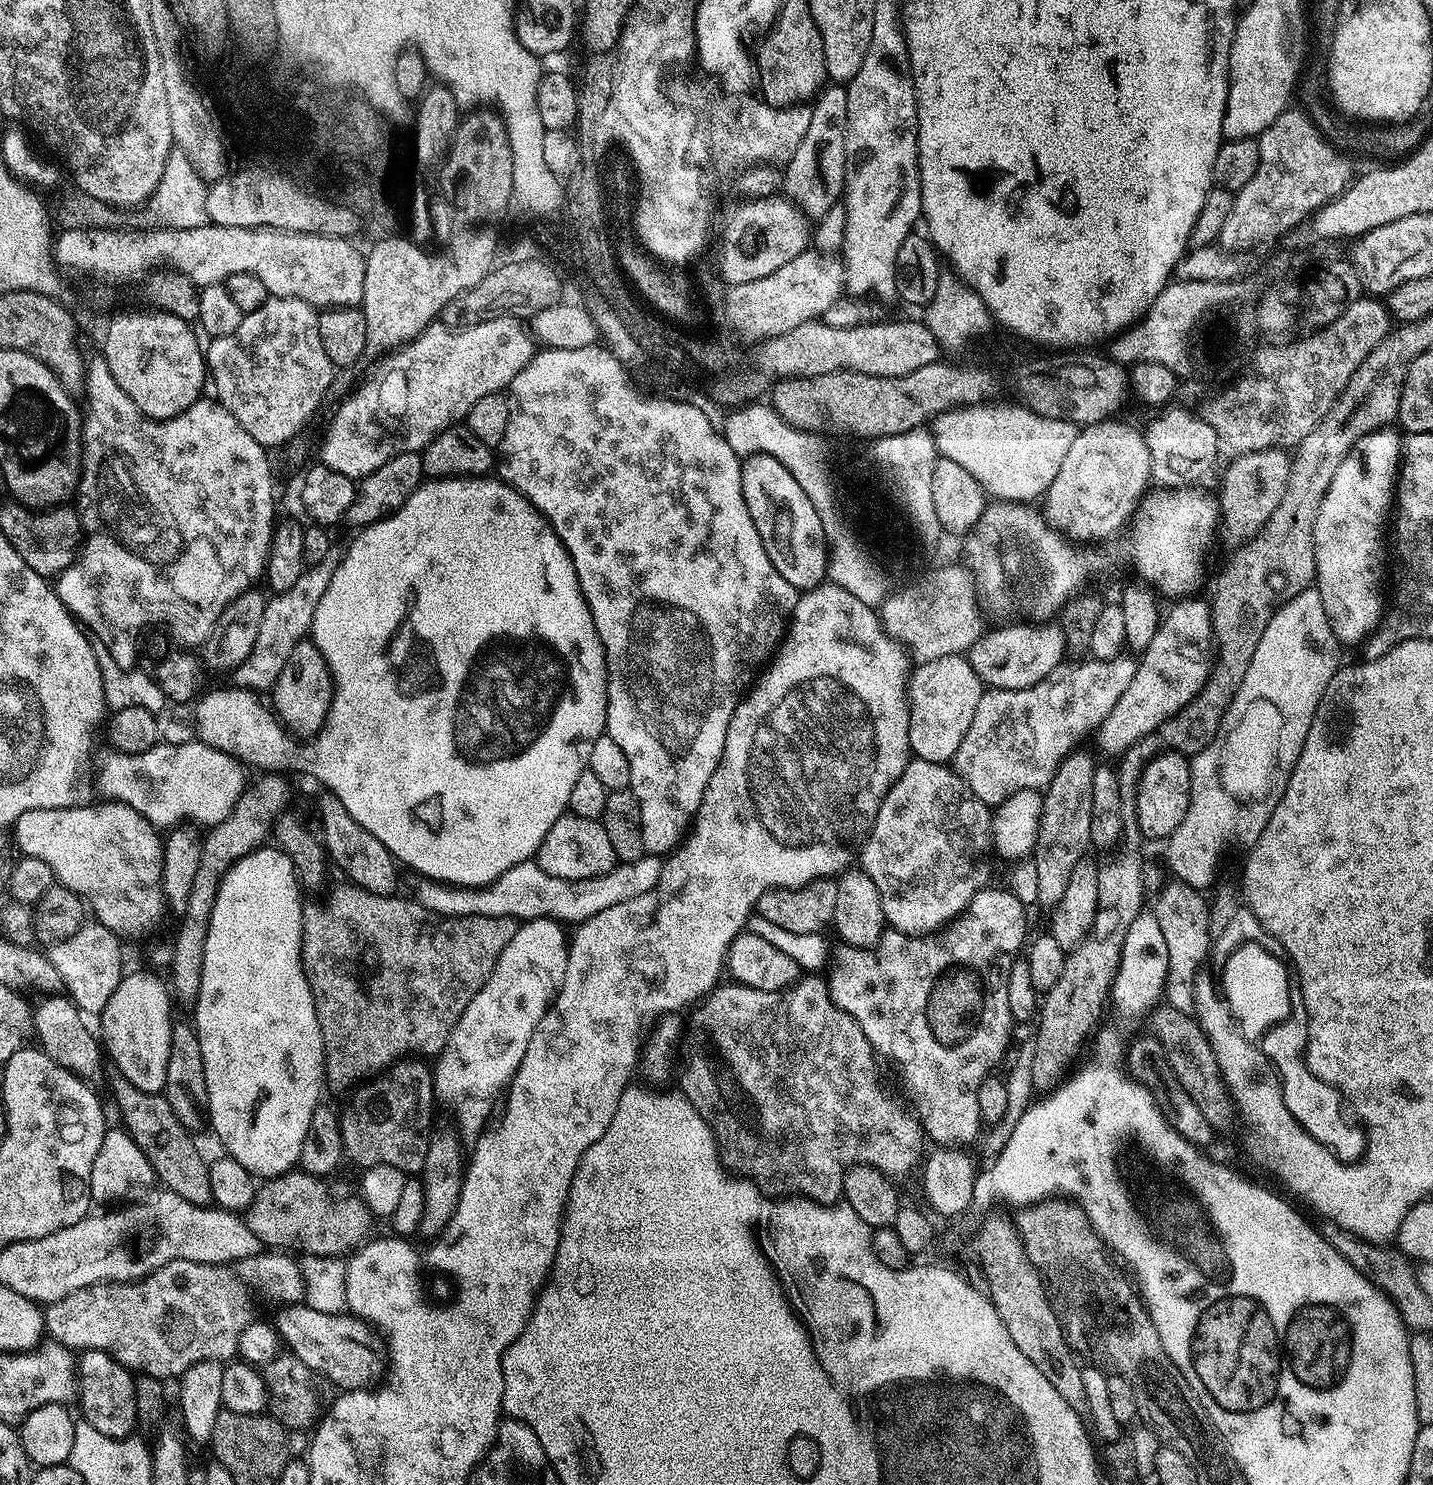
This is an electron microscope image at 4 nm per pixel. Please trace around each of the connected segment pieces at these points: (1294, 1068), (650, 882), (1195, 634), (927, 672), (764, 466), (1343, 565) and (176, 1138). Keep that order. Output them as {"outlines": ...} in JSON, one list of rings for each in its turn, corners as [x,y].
{"outlines":[[[[1290,974],[1289,995],[1291,1010],[1282,1022],[1275,1024],[1265,1036],[1261,1037],[1260,1047],[1269,1061],[1275,1065],[1283,1086],[1283,1100],[1296,1121],[1316,1141],[1326,1145],[1340,1160],[1355,1163],[1364,1155],[1367,1137],[1363,1129],[1347,1122],[1342,1110],[1344,1102],[1339,1091],[1324,1080],[1319,1079],[1307,1066],[1306,1051],[1309,1036],[1309,1018],[1302,994],[1301,978],[1298,974]]],[[[646,854],[633,864],[617,863],[605,876],[567,880],[546,874],[535,862],[525,862],[506,870],[494,883],[482,888],[447,884],[416,874],[412,876],[411,895],[426,910],[443,916],[510,916],[517,922],[548,917],[559,922],[583,922],[594,914],[602,914],[602,910],[610,910],[610,906],[618,906],[618,902],[630,902],[630,898],[646,894],[658,882],[661,863],[659,855]]],[[[1180,598],[1172,609],[1163,613],[1158,630],[1150,646],[1139,657],[1134,679],[1126,686],[1126,694],[1114,702],[1110,714],[1100,723],[1094,740],[1108,756],[1123,756],[1134,742],[1146,738],[1166,718],[1178,714],[1186,702],[1198,694],[1208,677],[1209,667],[1214,659],[1212,639],[1212,609],[1209,601],[1200,598]]],[[[964,654],[926,660],[919,667],[911,673],[908,684],[910,752],[926,762],[948,764],[962,738],[966,738],[966,730],[970,730],[974,710],[978,710],[978,698],[982,698],[986,685],[974,674],[974,666],[970,666]]],[[[763,453],[751,454],[743,459],[743,498],[750,518],[758,529],[758,536],[774,568],[797,590],[805,592],[823,583],[827,577],[828,536],[824,531],[824,518],[819,508],[802,490],[799,480],[776,460]]],[[[1377,430],[1366,432],[1357,440],[1346,458],[1334,470],[1334,478],[1324,492],[1314,522],[1314,558],[1316,578],[1314,587],[1320,591],[1322,606],[1328,615],[1332,632],[1341,645],[1363,645],[1364,641],[1380,626],[1386,611],[1384,592],[1380,583],[1384,580],[1384,528],[1394,508],[1396,477],[1402,459],[1402,436],[1399,431]]],[[[117,1070],[110,1072],[108,1084],[112,1087],[112,1096],[116,1099],[117,1110],[120,1111],[119,1123],[149,1160],[155,1172],[155,1179],[160,1184],[164,1183],[161,1185],[167,1191],[178,1194],[178,1198],[186,1198],[186,1202],[211,1205],[209,1161],[204,1160],[199,1146],[192,1141],[195,1140],[193,1133],[183,1128],[170,1110],[170,1102],[166,1102],[164,1095],[159,1092],[147,1093],[138,1089]]]]}

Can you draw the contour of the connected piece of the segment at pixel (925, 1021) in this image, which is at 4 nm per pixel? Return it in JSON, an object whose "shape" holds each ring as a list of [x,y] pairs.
{"shape":[[[985,886],[981,888],[978,894],[974,894],[974,898],[966,905],[963,912],[935,934],[919,936],[916,934],[905,934],[897,930],[888,930],[881,935],[874,945],[876,956],[871,947],[856,948],[855,945],[847,942],[837,943],[837,948],[835,945],[830,952],[830,967],[827,969],[826,979],[828,982],[828,992],[832,995],[832,1001],[839,1008],[846,1010],[850,1014],[850,1018],[854,1018],[854,1022],[858,1022],[858,1026],[862,1026],[862,1034],[866,1034],[873,1052],[881,1057],[889,1056],[900,1067],[900,1072],[904,1075],[905,1086],[916,1095],[916,1100],[920,1103],[918,1116],[922,1121],[922,1127],[927,1139],[931,1143],[933,1140],[933,1145],[936,1146],[967,1144],[966,1142],[974,1139],[976,1135],[977,1137],[981,1135],[982,1128],[980,1130],[980,1126],[982,1126],[982,1119],[978,1106],[979,1087],[983,1085],[983,1079],[989,1076],[993,1069],[995,1069],[992,1067],[1003,1058],[1004,1047],[1007,1046],[1008,1039],[1012,1036],[1012,996],[1008,993],[1008,983],[1012,980],[1012,963],[1015,962],[1016,955],[1019,952],[1021,955],[1022,949],[1029,939],[1028,916],[1024,913],[1026,904],[1013,891],[1007,887],[1004,887],[1005,889],[992,887]]]}

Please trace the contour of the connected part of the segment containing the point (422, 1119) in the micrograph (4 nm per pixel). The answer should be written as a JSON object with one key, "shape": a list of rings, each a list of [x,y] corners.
{"shape":[[[423,1059],[397,1061],[377,1078],[365,1082],[351,1093],[352,1101],[339,1113],[342,1142],[347,1157],[359,1166],[385,1164],[398,1166],[405,1174],[424,1171],[432,1128],[433,1069]]]}

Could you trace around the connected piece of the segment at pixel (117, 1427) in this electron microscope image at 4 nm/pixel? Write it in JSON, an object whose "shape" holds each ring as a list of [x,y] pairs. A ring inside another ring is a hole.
{"shape":[[[85,1351],[78,1360],[79,1415],[87,1424],[94,1426],[115,1440],[129,1439],[137,1431],[134,1410],[136,1381],[133,1373],[122,1367],[116,1359],[105,1352]],[[84,1356],[84,1357],[83,1357]]]}

